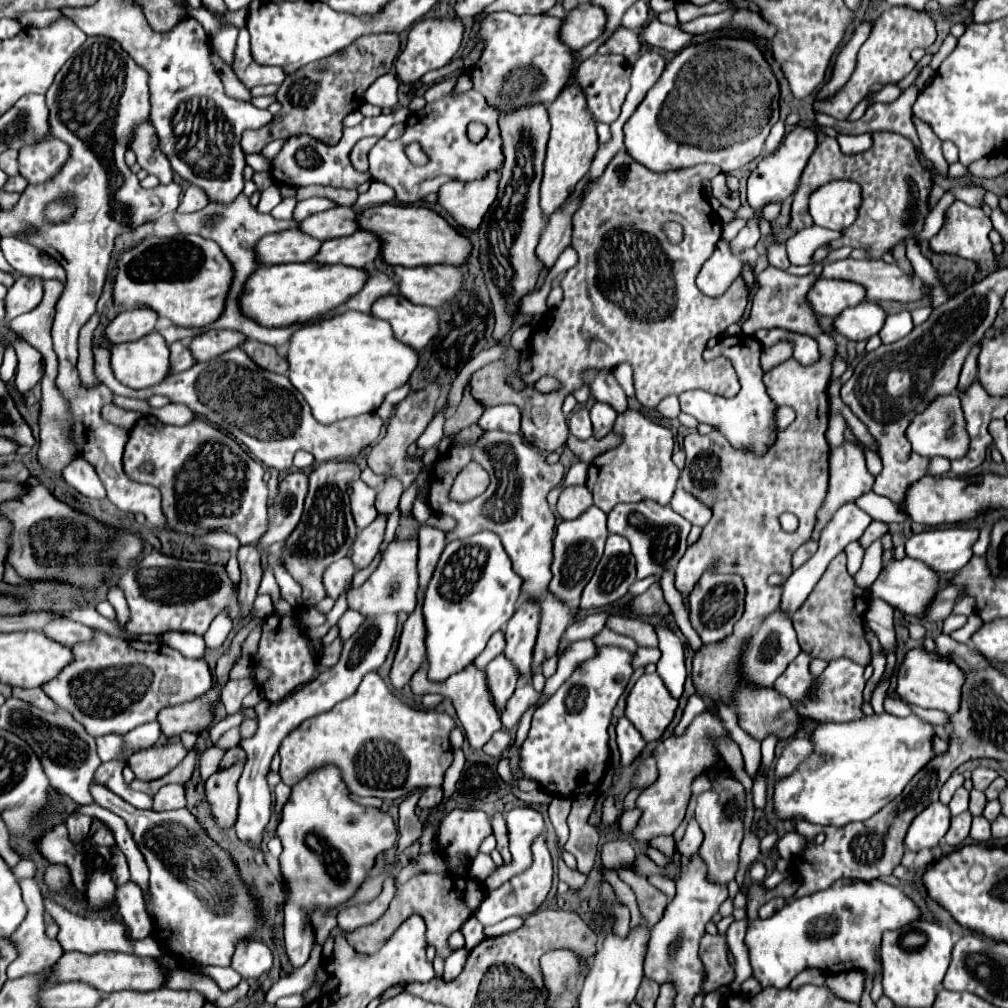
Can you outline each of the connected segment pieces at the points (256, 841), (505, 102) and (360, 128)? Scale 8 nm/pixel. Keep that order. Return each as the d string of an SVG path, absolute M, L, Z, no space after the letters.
M393 540L389 544L387 552L383 554L381 564L373 570L373 574L367 578L367 582L361 588L349 590L347 600L349 600L349 608L369 616L369 622L363 624L345 642L341 660L333 668L323 670L317 678L313 678L311 682L297 688L293 694L289 694L279 704L271 704L265 700L259 702L255 706L255 710L259 714L259 728L251 738L241 740L241 748L247 752L247 764L245 764L245 770L243 770L241 780L237 784L241 804L239 804L239 818L235 824L235 832L237 832L237 838L247 848L251 848L255 852L261 850L263 832L265 832L265 826L269 824L269 818L271 818L273 800L271 800L271 790L267 786L267 774L269 774L271 760L277 754L281 740L291 730L295 730L303 720L317 716L321 712L327 712L337 702L353 696L353 692L357 692L363 676L371 670L377 670L385 662L385 658L391 650L393 638L395 638L397 614L399 612L409 614L417 606L417 540L409 540L409 542Z
M495 12L485 16L479 24L479 32L475 38L477 42L485 44L485 48L481 50L477 64L471 64L465 70L465 74L473 82L473 90L481 92L485 100L489 102L489 106L495 108L499 114L515 112L517 108L523 108L529 104L545 104L545 106L551 104L559 96L563 86L569 82L573 74L573 66L575 66L573 50L561 40L561 24L563 24L561 18L547 16L547 14L515 16L511 12Z
M395 108L389 114L381 114L377 118L363 118L361 124L353 126L353 128L345 128L343 130L343 138L339 140L339 144L329 146L323 144L319 140L315 140L313 136L301 134L301 136L291 136L285 146L281 148L281 152L275 156L273 164L271 164L271 176L277 184L291 184L291 186L309 186L309 184L321 184L321 186L333 186L333 188L357 188L359 184L363 184L365 180L371 180L369 174L361 174L357 172L351 162L349 162L349 152L351 148L367 136L375 136L375 138L383 138L387 134L387 130L401 120L407 120L409 110L407 108Z

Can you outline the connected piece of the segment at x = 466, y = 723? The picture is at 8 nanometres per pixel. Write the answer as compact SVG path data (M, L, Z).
M425 664L421 666L421 670L417 670L409 682L413 694L439 694L443 698L449 698L455 712L457 712L457 718L465 730L465 736L469 740L469 744L473 748L483 748L483 744L491 738L493 732L501 730L503 724L501 724L501 712L497 712L497 706L493 704L493 696L489 696L489 686L485 682L485 672L483 670L477 670L473 664L469 664L469 668L449 676L449 680L443 680L443 682L433 682L427 678L427 672L425 672Z

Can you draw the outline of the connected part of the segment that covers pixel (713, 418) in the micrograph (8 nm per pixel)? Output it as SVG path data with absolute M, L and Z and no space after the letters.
M725 336L717 342L715 348L703 352L705 360L713 360L719 356L725 356L731 360L739 382L741 390L733 398L721 398L705 390L689 390L679 396L681 402L681 412L695 416L703 424L713 424L719 428L719 432L737 448L753 448L755 454L763 454L767 446L775 438L775 428L773 428L773 412L775 404L771 402L763 378L761 378L761 366L759 366L759 356L761 356L761 344L753 336Z

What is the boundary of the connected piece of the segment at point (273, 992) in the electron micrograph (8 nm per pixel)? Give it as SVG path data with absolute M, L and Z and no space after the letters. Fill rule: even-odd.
M315 944L311 958L305 966L297 968L293 974L289 974L287 978L281 978L277 984L271 986L271 990L265 996L265 1004L275 1004L279 998L283 996L291 996L291 994L303 994L315 980L315 970L317 964L321 962L321 948Z

